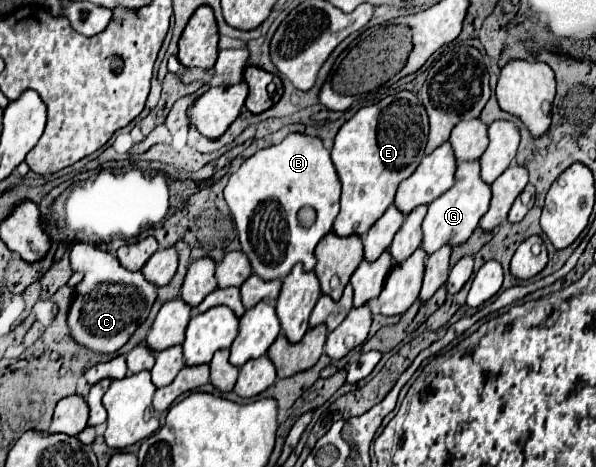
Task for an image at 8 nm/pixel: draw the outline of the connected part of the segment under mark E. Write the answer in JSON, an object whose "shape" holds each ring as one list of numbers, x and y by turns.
{"shape":[[408,90,390,94,374,106,360,108,348,122,342,124,332,146,332,162,342,184,340,214,332,226,336,236,362,236,370,230,370,226,392,204,398,184,418,168,424,156,426,136,426,110,420,106,418,96]]}

